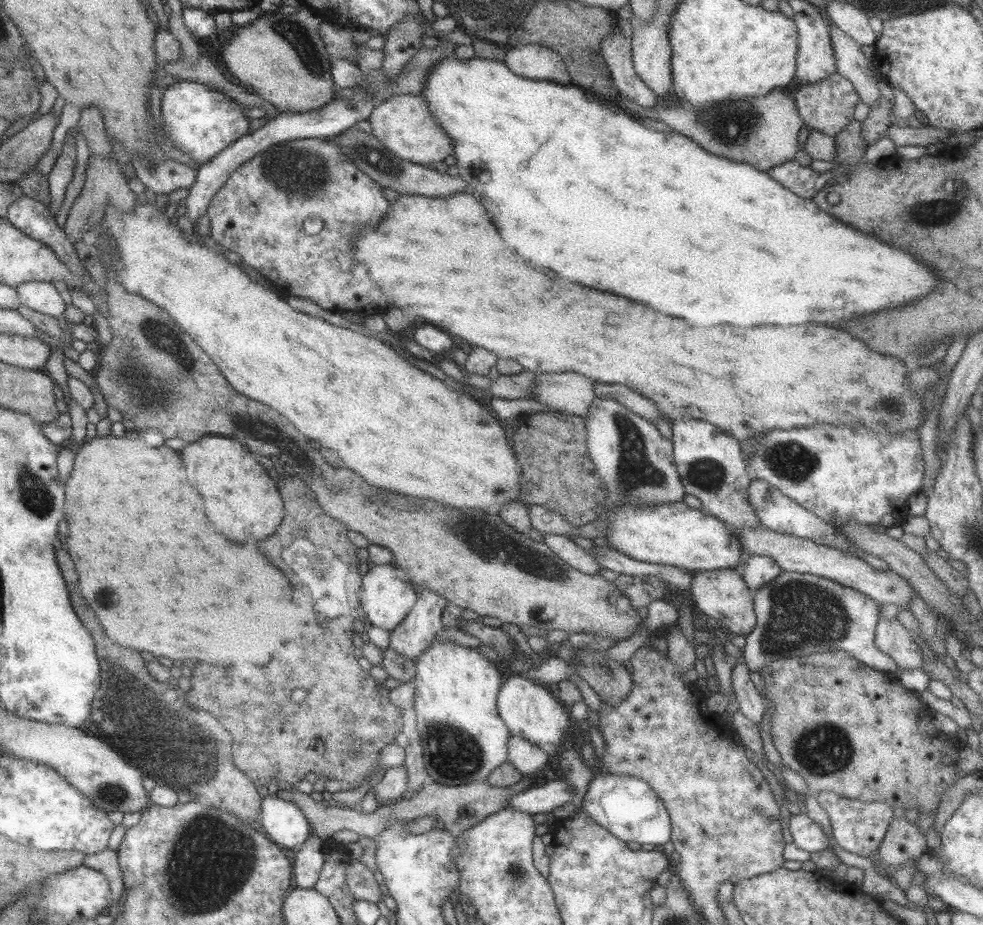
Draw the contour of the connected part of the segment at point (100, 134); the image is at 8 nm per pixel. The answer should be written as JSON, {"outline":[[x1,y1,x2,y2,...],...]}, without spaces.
{"outline":[[95,106,81,108,80,117,75,124,75,128,85,138,90,154,95,154,99,158,107,158,109,154,112,154,109,137,106,134,99,108,95,108]]}

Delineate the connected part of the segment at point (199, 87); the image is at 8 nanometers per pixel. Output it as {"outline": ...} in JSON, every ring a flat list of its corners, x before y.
{"outline":[[178,80,167,85,160,101,162,132,165,133,166,142,189,155,193,162,202,165,249,132,250,118,239,109,240,106,205,84]]}

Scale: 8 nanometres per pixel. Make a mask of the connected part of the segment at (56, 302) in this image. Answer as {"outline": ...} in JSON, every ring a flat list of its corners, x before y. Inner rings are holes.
{"outline":[[30,281,17,287,16,294,20,305,35,312,53,316,55,319,64,314,66,305,52,283]]}

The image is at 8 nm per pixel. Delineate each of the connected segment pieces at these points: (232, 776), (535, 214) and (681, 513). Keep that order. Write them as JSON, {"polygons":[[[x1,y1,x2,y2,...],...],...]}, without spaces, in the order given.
{"polygons":[[[60,541,55,543,54,555,64,578,71,606,95,644,101,679,101,728,107,734,109,744,115,746,125,762,135,764,139,770,145,770,149,776,159,778,163,785,178,791,178,803,185,804,192,796,192,800,198,804,229,812,249,828,261,831,260,798,253,782,243,772,237,772,237,768,233,768,233,762,229,758,229,734,211,714,199,712,197,718,197,712,193,712,185,704,185,710,181,710,181,704,177,706,177,700,173,704,163,700,163,694,171,690,169,684,155,680,148,673,138,650,117,646,97,624,93,610,79,594,73,562]],[[454,55,433,64,431,72,427,74,425,88,419,95,427,101,427,107,435,117,437,125,441,125,441,129,451,139,451,153,456,160,457,175,469,186,471,194,475,194,475,200,479,200,481,206,487,210,499,234,505,234,505,238,509,238,507,246,515,248,517,252,527,250,529,260,537,260,543,268,561,272,561,278,579,282,581,286,643,302,667,316,683,318,695,326,713,326,717,322,731,326,793,326,805,322,837,324,841,320,859,318,877,310,905,306,909,302,919,300,921,296,927,296,937,284,937,278,927,264,837,220,833,215,817,208,812,198,801,198,793,194,775,182,766,172,741,162,721,160,719,156,709,154,682,134,663,133,646,128,621,107,620,110,609,110,605,104,593,99,588,90,577,85,526,79,513,74,505,63,478,57,457,59]],[[675,500,669,504,653,504,651,506,623,506,617,512,607,510,606,538,617,552,623,553,637,561,647,561,651,564,666,564,678,566,688,571,719,570,719,568,735,568,739,564,739,556,743,554,733,529,702,509,687,506,682,500]]]}

